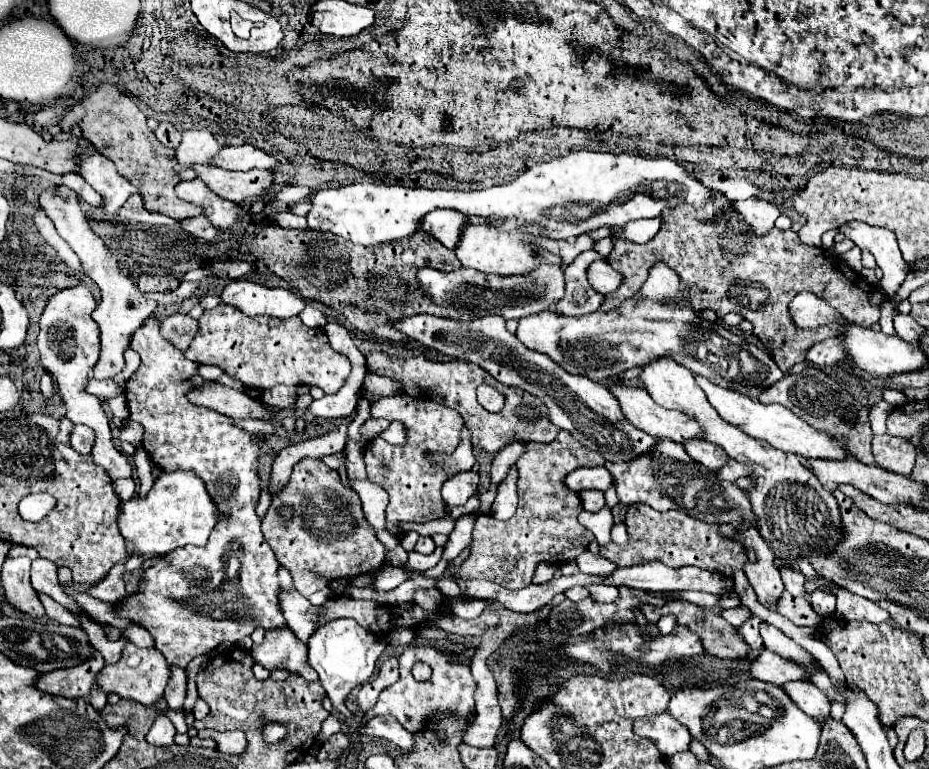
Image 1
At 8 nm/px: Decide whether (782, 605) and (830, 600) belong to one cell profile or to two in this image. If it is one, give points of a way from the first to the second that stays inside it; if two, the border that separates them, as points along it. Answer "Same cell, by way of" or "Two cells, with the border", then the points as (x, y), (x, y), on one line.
Two cells, with the border (807, 596), (808, 601), (810, 601), (812, 607), (814, 608), (814, 611), (817, 614), (827, 616)

